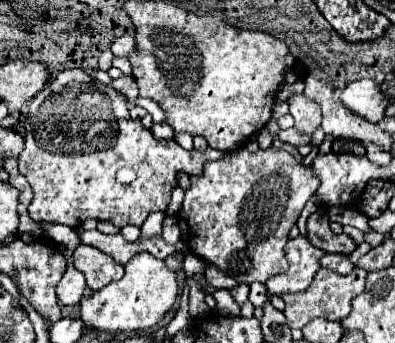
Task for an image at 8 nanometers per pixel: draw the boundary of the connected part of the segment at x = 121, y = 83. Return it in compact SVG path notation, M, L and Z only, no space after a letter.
M121 76L121 78L117 78L117 80L113 82L113 88L115 88L117 92L121 92L123 96L131 98L131 100L139 96L139 92L137 92L137 82L135 82L133 76Z

